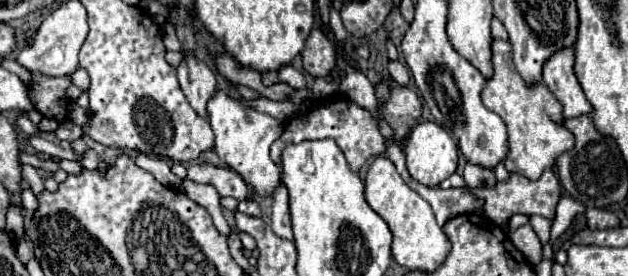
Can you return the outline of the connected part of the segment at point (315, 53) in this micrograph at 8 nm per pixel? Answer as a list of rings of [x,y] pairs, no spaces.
[[[314,28],[306,40],[306,46],[302,50],[304,70],[312,76],[328,76],[334,68],[336,54],[330,38],[320,30]]]

